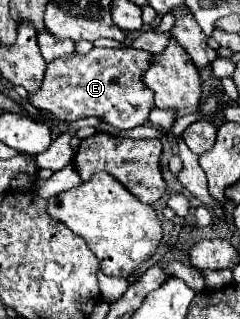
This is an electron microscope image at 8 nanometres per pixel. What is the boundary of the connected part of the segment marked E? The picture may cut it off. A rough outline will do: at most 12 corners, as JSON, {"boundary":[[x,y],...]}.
{"boundary":[[96,49],[48,63],[28,99],[62,121],[148,121],[152,53]]}

